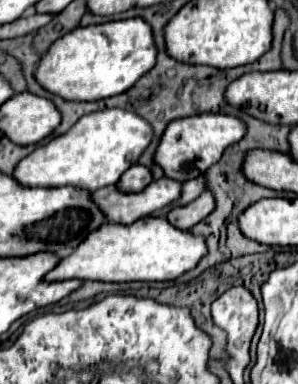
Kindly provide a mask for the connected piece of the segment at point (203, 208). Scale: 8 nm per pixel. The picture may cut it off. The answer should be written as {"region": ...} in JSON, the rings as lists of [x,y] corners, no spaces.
{"region":[[[204,192],[198,200],[194,200],[192,204],[188,206],[178,206],[174,210],[168,212],[168,220],[180,228],[180,230],[190,230],[192,226],[196,226],[196,222],[200,222],[202,218],[206,218],[208,214],[212,214],[216,208],[216,202],[214,202],[214,196],[212,192]]]}

